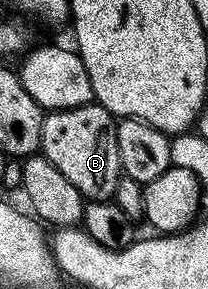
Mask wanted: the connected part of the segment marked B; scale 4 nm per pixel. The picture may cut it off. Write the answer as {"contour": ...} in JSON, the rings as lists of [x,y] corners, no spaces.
{"contour":[[[96,103],[46,112],[40,152],[55,163],[55,167],[75,183],[81,196],[90,202],[108,202],[123,176],[117,146],[117,121],[113,114]]]}

